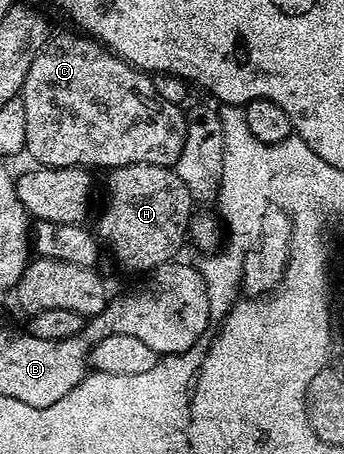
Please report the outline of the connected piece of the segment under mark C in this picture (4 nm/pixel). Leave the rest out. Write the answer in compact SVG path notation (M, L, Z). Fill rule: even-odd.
M76 31L54 35L31 62L21 87L20 99L26 114L24 151L37 166L112 170L132 164L173 166L183 151L186 113L177 109L153 85L154 77L116 56L100 40Z

